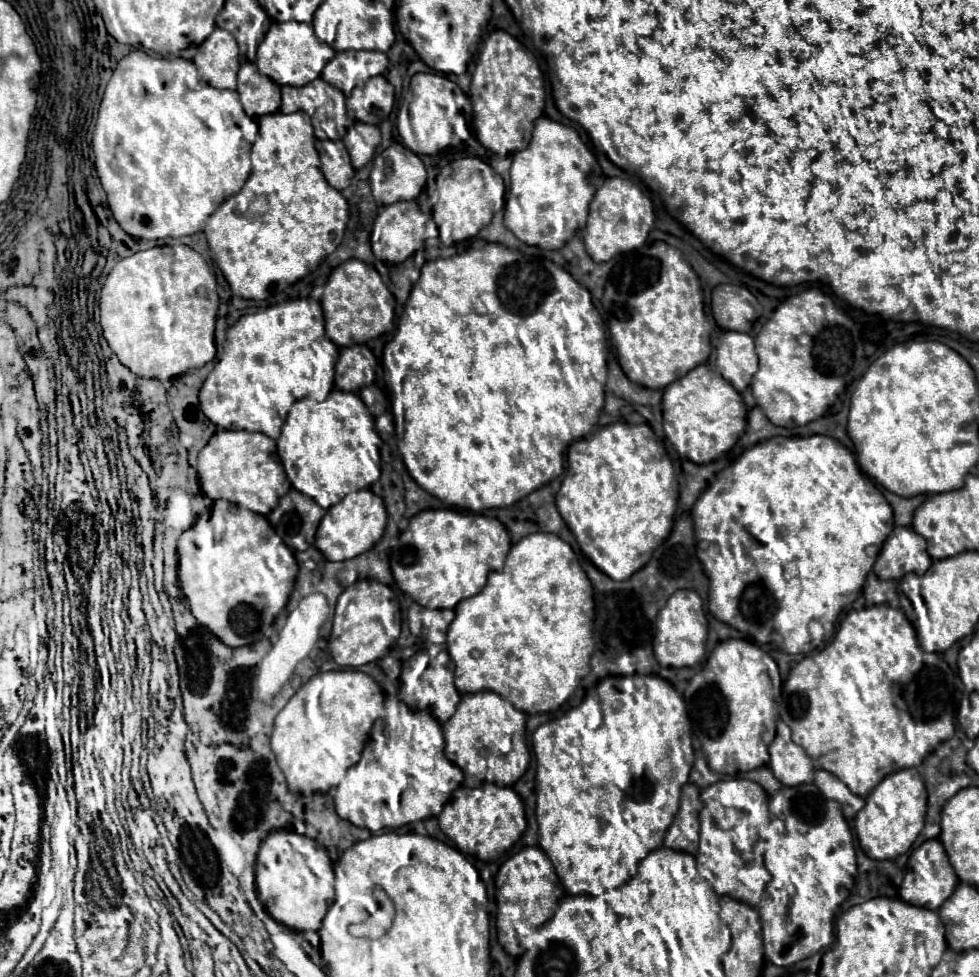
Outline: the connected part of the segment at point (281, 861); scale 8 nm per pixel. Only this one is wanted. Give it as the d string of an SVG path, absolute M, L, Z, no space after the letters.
M278 829L262 842L255 867L258 900L280 924L304 932L318 930L334 902L335 874L326 848L292 829Z

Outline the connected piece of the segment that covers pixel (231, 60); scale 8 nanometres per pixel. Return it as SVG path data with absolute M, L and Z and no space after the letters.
M216 28L200 46L192 60L198 68L198 76L214 86L236 91L240 68L238 44L228 30Z

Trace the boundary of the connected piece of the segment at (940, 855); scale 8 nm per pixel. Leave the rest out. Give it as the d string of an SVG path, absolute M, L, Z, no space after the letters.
M934 838L934 840L926 840L922 846L918 846L910 854L907 872L899 888L899 895L904 901L914 904L914 906L938 910L942 906L942 902L954 892L956 884L958 884L958 876L954 874L954 868L950 866L948 854L946 854L942 842L938 838Z

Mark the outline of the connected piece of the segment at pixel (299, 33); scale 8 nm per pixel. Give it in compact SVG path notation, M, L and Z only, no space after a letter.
M296 20L290 22L274 22L264 42L258 46L258 58L256 58L256 66L262 74L266 74L268 78L272 78L276 84L284 86L306 86L306 82L312 82L314 78L320 76L322 68L334 58L334 50L316 38L314 30L310 24L302 24Z

